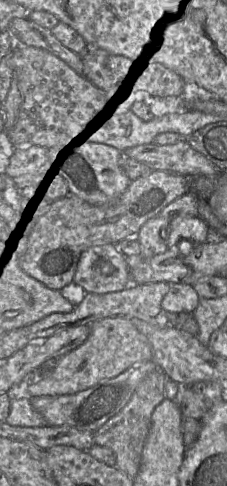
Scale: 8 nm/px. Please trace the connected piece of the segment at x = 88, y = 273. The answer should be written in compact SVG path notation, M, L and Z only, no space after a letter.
M116 245L92 246L81 254L73 281L88 293L121 291L130 285L129 265Z

